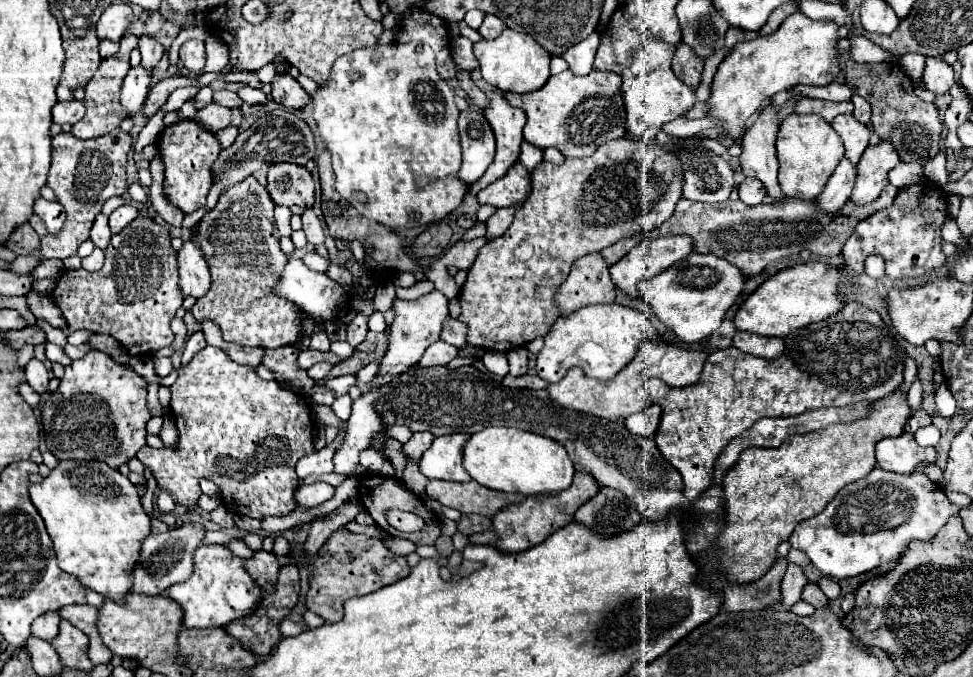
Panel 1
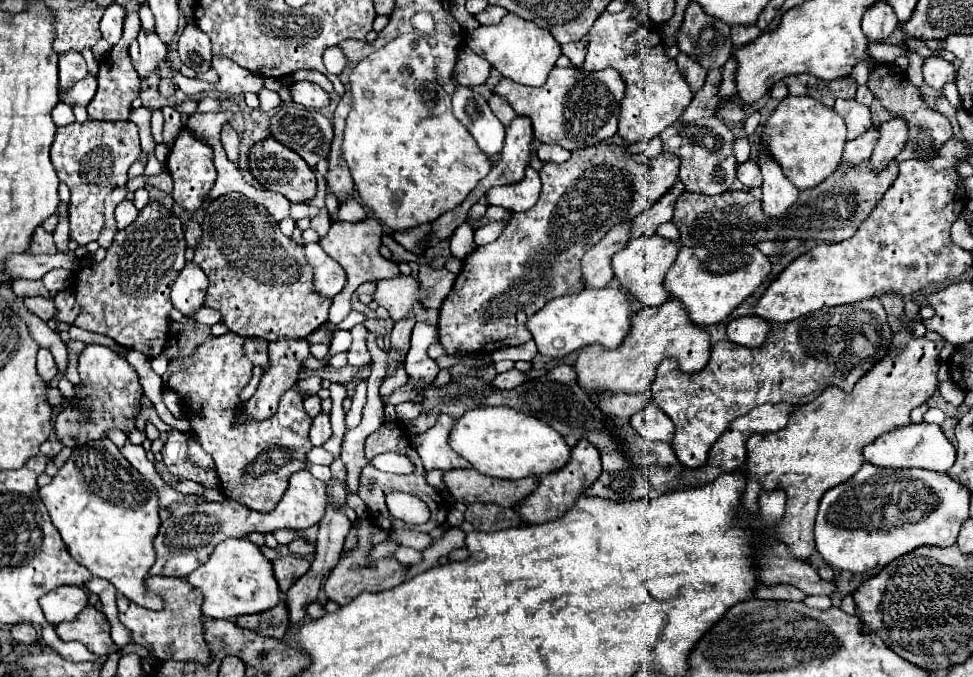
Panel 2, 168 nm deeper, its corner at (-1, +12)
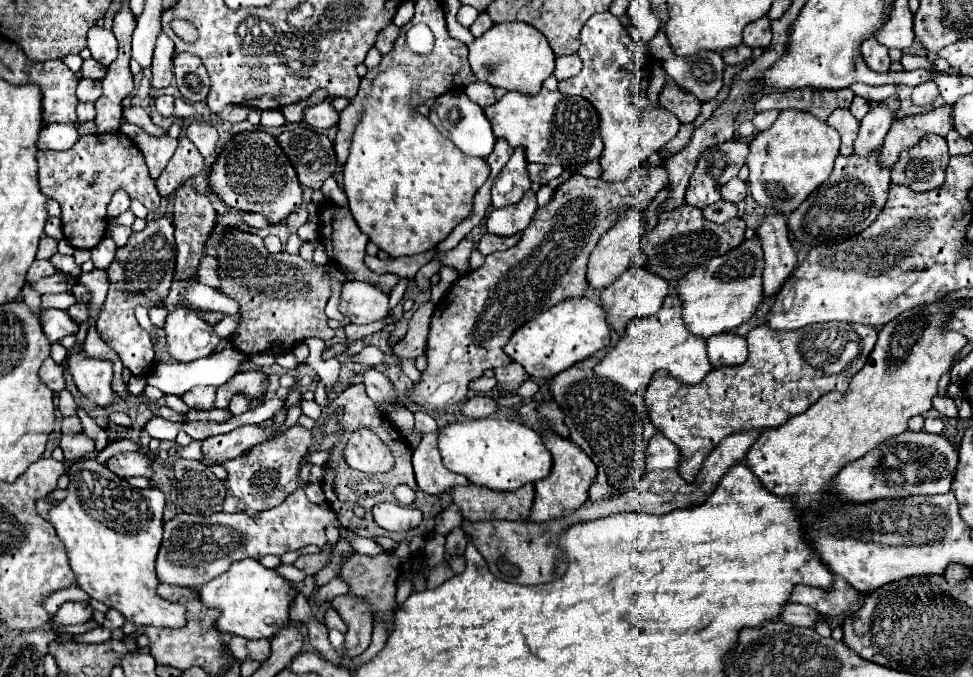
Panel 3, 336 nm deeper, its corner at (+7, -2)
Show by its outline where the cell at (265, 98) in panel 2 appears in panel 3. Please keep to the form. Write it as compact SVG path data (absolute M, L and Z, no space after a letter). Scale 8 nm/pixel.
M267 110L261 114L261 126L285 126L287 120L281 114L281 110Z

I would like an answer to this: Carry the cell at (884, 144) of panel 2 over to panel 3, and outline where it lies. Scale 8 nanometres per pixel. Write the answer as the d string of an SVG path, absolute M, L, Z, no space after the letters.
M945 104L939 108L933 108L923 114L915 116L905 116L901 120L895 120L885 142L883 142L883 154L881 154L881 164L883 168L891 168L899 154L915 144L927 134L939 134L947 136L949 130L953 128L953 106Z

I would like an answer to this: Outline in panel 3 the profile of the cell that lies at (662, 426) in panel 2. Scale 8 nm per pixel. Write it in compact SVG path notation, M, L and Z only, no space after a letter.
M663 434L653 436L647 448L647 472L677 468L679 468L679 448Z

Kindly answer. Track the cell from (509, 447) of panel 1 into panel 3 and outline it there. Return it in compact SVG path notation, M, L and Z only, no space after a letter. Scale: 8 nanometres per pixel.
M501 418L447 424L439 430L437 442L447 470L463 474L471 484L487 486L491 490L517 490L527 482L537 482L549 474L553 464L549 450L535 430Z

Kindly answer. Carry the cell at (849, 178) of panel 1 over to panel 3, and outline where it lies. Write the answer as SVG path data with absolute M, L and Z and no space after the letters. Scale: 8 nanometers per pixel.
M881 102L877 108L871 108L867 116L861 120L859 136L855 140L855 154L867 156L871 150L877 150L883 144L891 124L893 112L887 108L885 102Z

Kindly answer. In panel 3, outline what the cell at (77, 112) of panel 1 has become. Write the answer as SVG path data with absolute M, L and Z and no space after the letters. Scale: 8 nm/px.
M83 78L83 80L79 80L77 98L79 98L81 102L95 102L101 94L103 94L103 88L101 88L101 82L99 82L99 80L93 80L93 78Z

